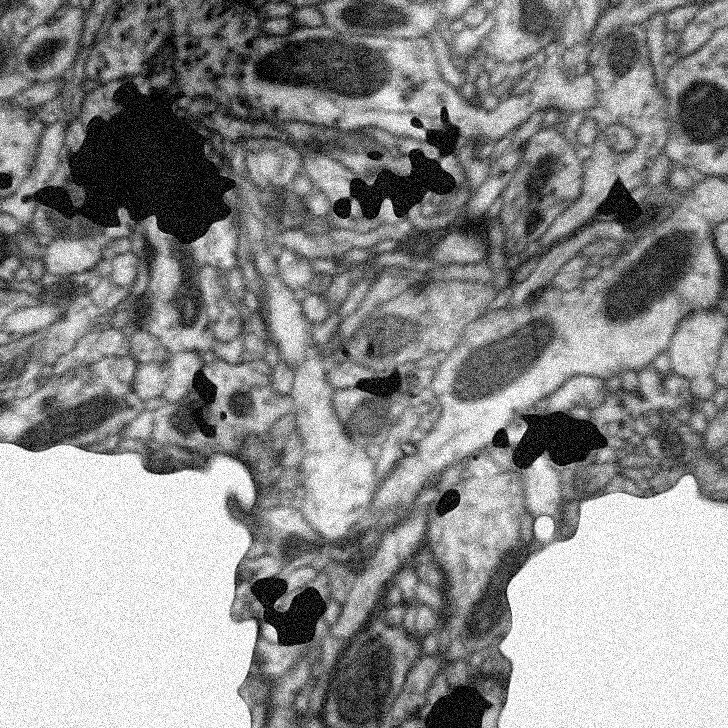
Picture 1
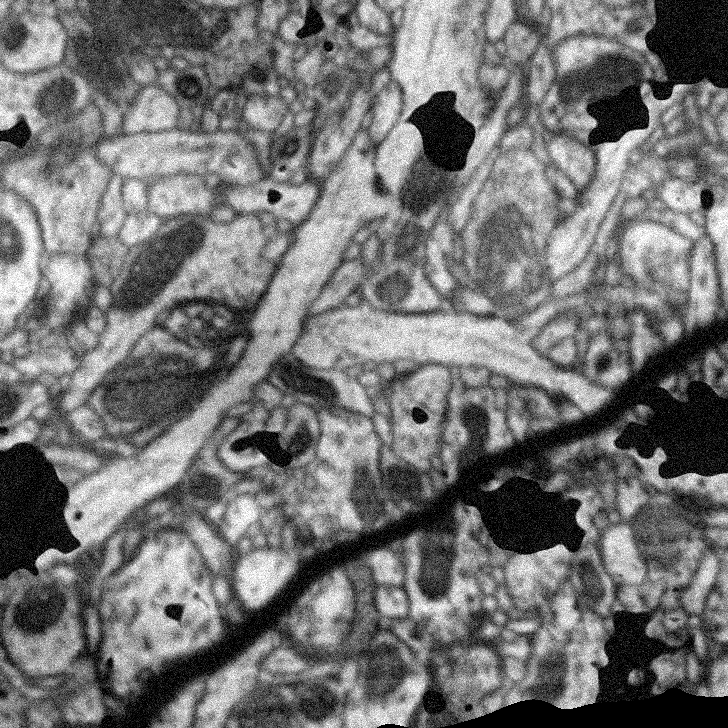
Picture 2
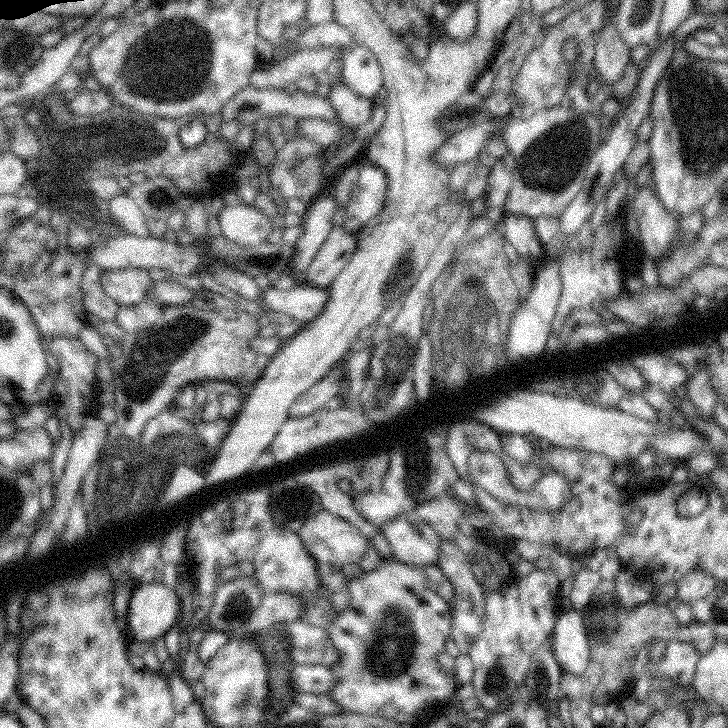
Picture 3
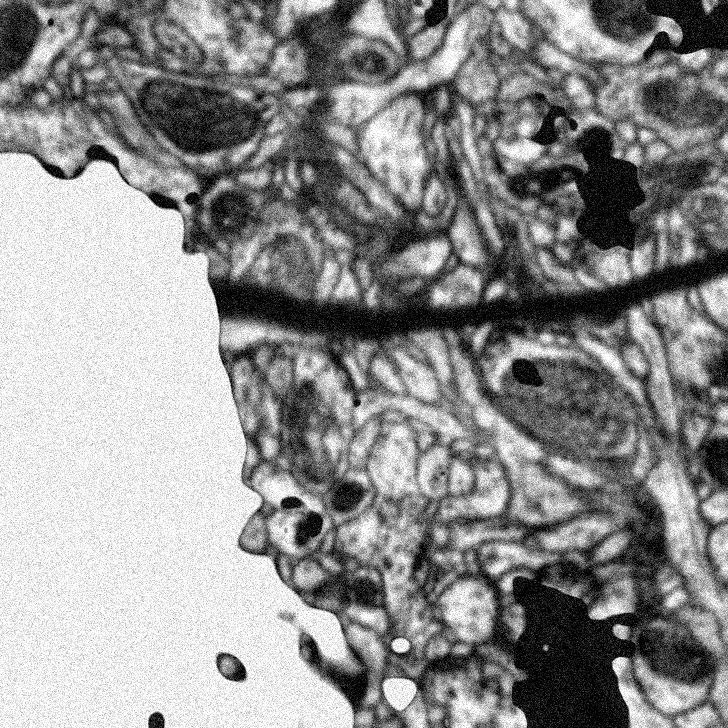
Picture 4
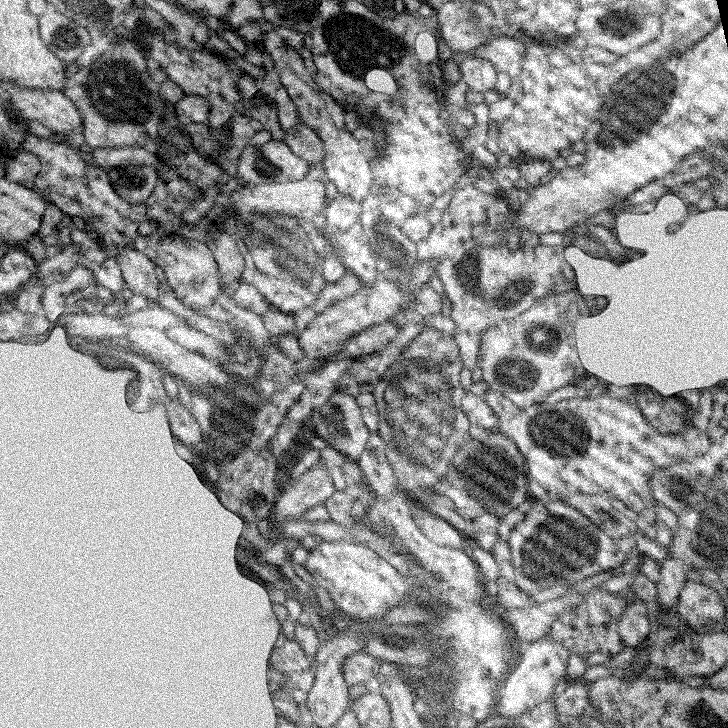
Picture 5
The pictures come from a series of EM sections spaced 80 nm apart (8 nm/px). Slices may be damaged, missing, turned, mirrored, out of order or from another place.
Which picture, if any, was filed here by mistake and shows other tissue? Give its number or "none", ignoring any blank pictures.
none

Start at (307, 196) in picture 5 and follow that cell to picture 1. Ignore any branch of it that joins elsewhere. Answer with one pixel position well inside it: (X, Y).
(185, 369)

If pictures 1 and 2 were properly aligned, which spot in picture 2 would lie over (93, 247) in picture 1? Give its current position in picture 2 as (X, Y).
(618, 533)

